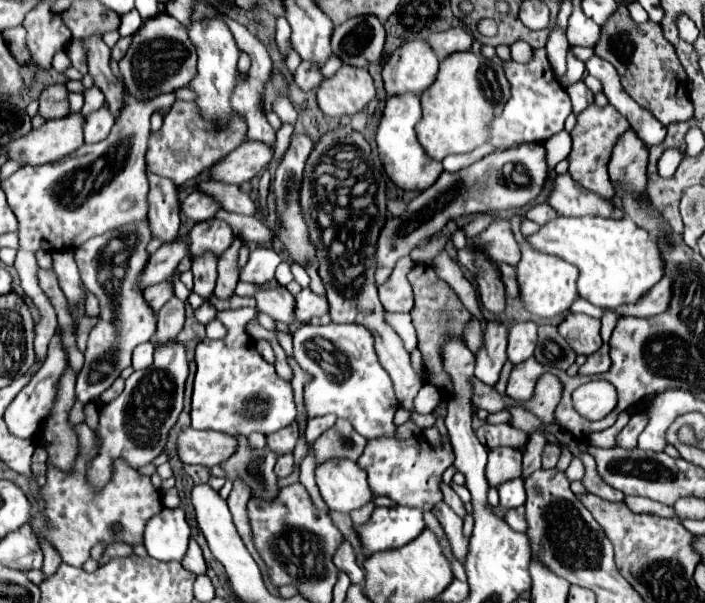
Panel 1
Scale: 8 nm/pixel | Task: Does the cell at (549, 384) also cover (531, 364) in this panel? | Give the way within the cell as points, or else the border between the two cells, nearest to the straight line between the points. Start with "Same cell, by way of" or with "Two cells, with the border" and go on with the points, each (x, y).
Two cells, with the border (512, 402), (528, 402), (529, 400), (532, 400), (535, 393), (535, 386), (537, 380), (545, 372), (549, 372)

